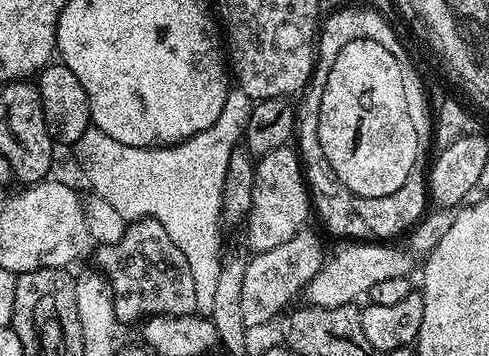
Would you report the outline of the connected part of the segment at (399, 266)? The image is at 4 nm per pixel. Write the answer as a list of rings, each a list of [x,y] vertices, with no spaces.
[[[374,239],[346,243],[334,258],[323,260],[322,269],[304,286],[304,297],[316,307],[344,307],[365,298],[370,288],[384,279],[400,279],[413,274],[415,258],[405,248],[397,249],[394,243],[379,243]]]

